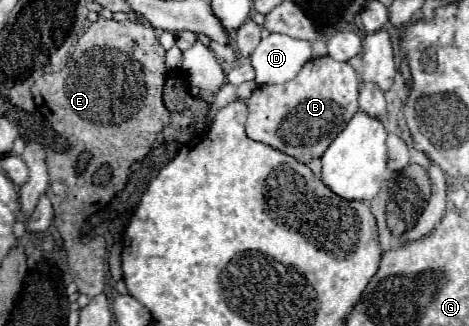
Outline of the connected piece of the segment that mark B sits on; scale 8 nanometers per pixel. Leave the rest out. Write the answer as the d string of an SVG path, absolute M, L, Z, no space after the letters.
M331 56L309 60L295 80L279 86L259 86L251 94L247 100L247 136L307 164L327 150L359 110L357 88L359 78L349 62L335 62Z

